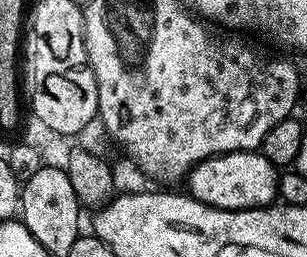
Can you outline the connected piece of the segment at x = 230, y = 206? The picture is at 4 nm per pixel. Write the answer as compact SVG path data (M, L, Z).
M239 150L229 154L215 154L199 162L186 179L187 193L202 204L223 210L249 210L271 206L277 201L280 188L278 167L260 150Z

